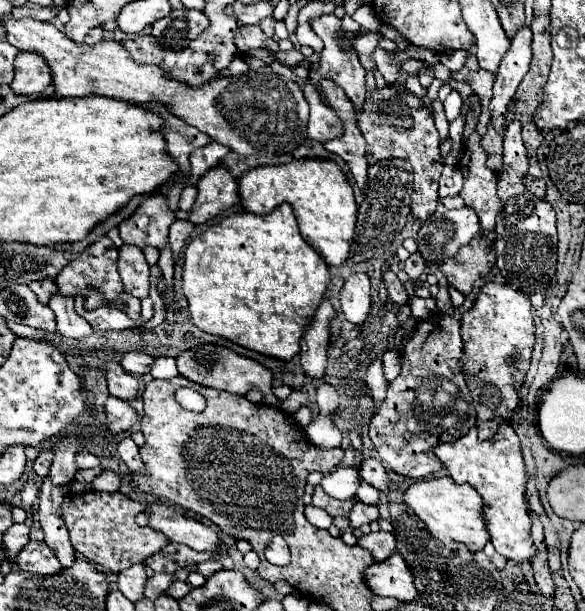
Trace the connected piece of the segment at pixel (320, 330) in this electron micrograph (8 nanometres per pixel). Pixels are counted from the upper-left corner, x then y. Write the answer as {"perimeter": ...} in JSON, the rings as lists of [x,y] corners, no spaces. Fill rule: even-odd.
{"perimeter":[[[328,297],[320,303],[312,325],[308,327],[306,335],[302,337],[302,351],[300,351],[300,365],[304,373],[312,379],[322,379],[326,375],[326,351],[328,351],[328,333],[330,321],[336,315]]]}

